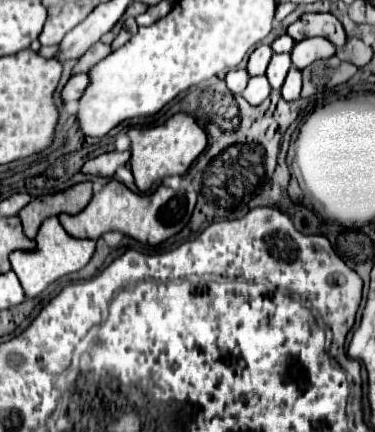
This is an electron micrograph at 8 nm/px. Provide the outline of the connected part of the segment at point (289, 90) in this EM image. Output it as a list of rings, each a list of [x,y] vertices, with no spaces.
[[[291,68],[287,78],[285,78],[285,84],[283,84],[283,98],[287,102],[291,100],[297,100],[299,94],[301,94],[301,86],[303,86],[303,78],[301,78],[301,72],[297,68]]]

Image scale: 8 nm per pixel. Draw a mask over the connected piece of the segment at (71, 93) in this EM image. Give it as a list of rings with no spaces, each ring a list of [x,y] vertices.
[[[75,74],[75,76],[71,76],[71,80],[63,88],[63,100],[65,100],[65,104],[79,102],[79,98],[83,96],[83,90],[85,90],[87,82],[89,82],[89,74]]]

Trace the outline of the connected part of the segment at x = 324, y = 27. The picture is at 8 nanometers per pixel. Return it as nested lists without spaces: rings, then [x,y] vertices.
[[[303,14],[303,18],[299,18],[295,24],[287,28],[287,34],[295,42],[301,42],[311,36],[323,36],[329,42],[333,42],[337,48],[345,46],[347,42],[347,34],[341,22],[331,14]]]

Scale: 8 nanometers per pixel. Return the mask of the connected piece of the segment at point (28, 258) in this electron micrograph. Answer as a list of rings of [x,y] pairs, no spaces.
[[[51,216],[47,218],[41,228],[39,228],[39,234],[35,238],[37,242],[37,248],[31,250],[31,252],[21,252],[17,250],[15,254],[11,254],[9,262],[13,266],[13,272],[17,274],[27,298],[35,298],[39,296],[49,284],[53,284],[55,280],[59,280],[61,276],[65,274],[71,274],[71,272],[77,272],[81,270],[83,266],[87,266],[87,262],[91,260],[93,252],[95,252],[95,240],[79,240],[79,238],[73,238],[69,236],[63,226],[59,224],[57,216]]]

